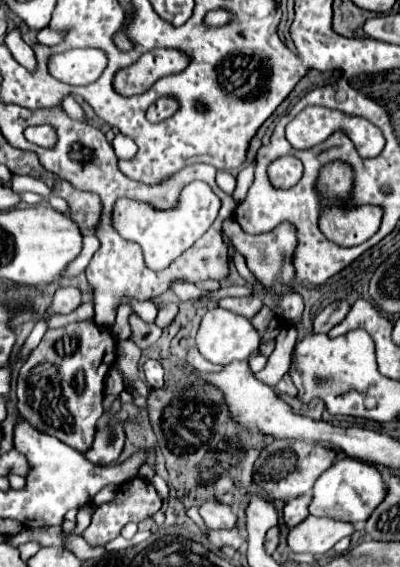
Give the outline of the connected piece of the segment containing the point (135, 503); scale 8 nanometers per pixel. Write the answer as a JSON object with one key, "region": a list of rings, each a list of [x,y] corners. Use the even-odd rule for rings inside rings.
{"region":[[[135,477],[133,481],[125,483],[125,485],[119,489],[119,493],[117,493],[117,497],[115,497],[113,501],[103,503],[103,505],[99,505],[99,507],[95,509],[93,519],[91,519],[91,525],[85,529],[83,537],[85,537],[87,543],[93,545],[93,547],[105,545],[107,541],[119,537],[121,529],[123,529],[127,523],[131,523],[131,521],[133,521],[133,523],[145,521],[147,517],[151,517],[151,515],[157,513],[159,509],[161,509],[161,497],[157,495],[157,491],[155,491],[155,487],[151,485],[151,481],[141,479],[141,477]]]}

